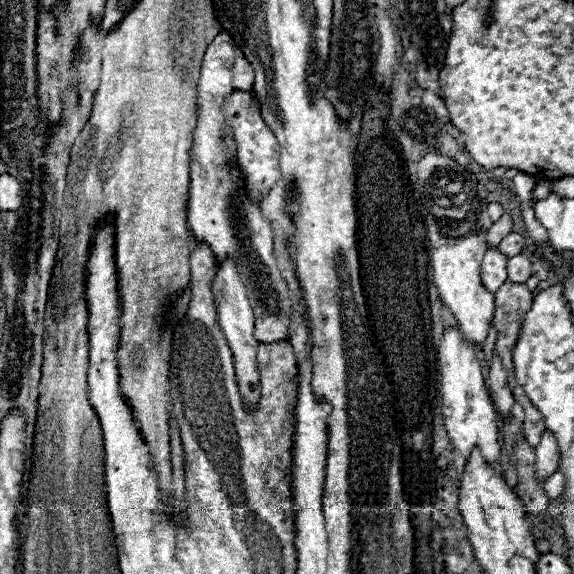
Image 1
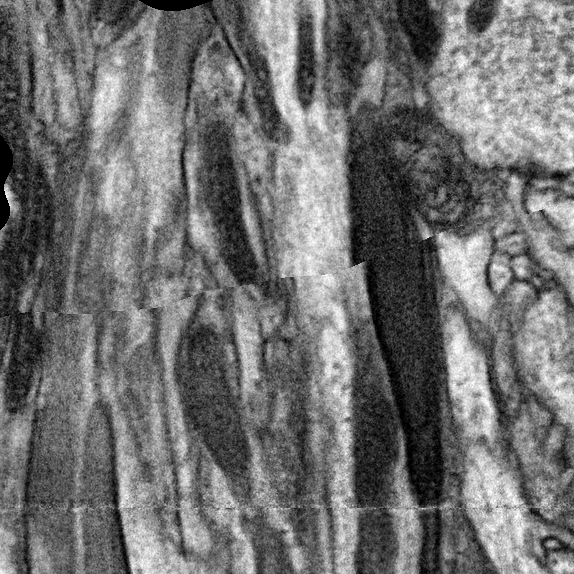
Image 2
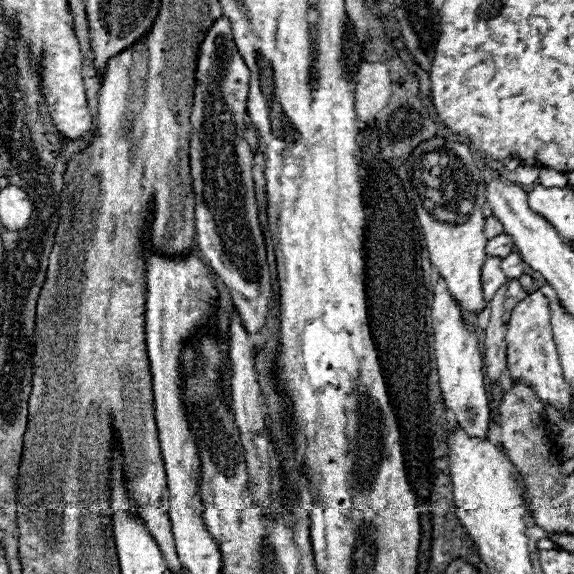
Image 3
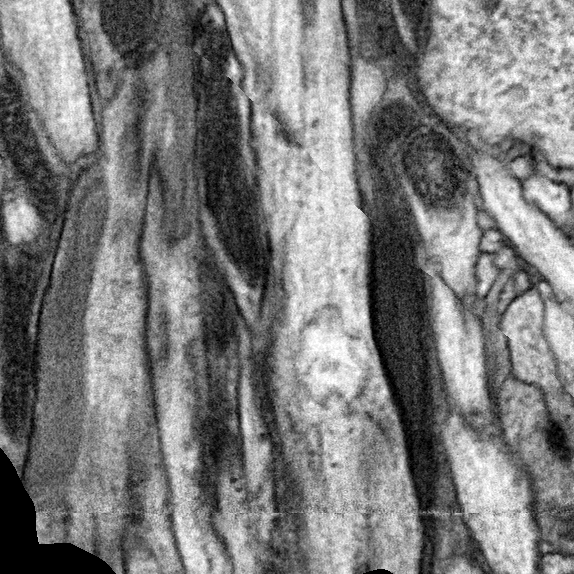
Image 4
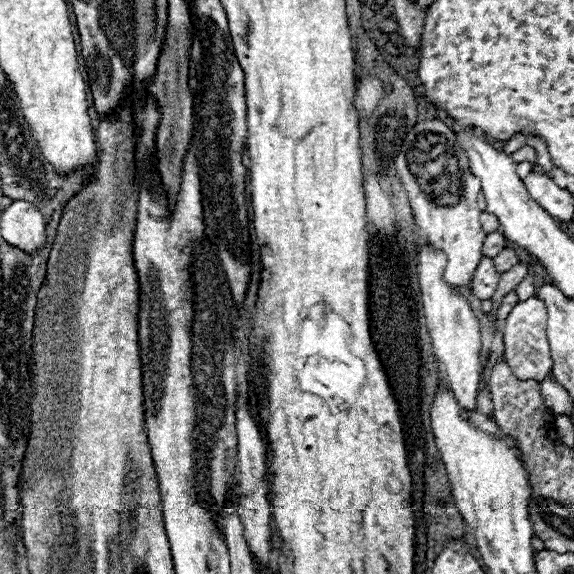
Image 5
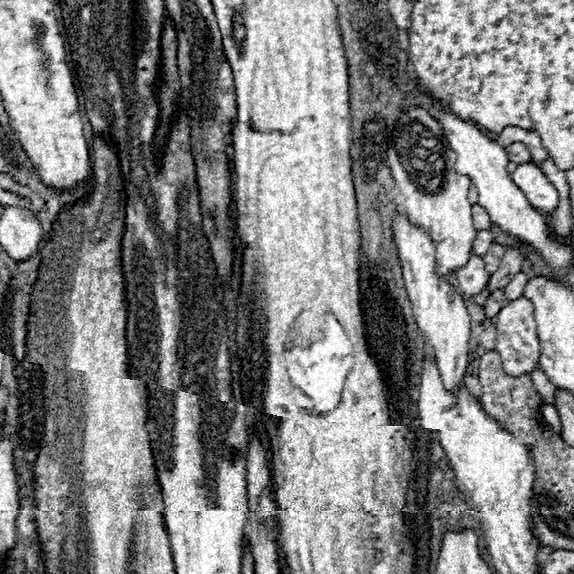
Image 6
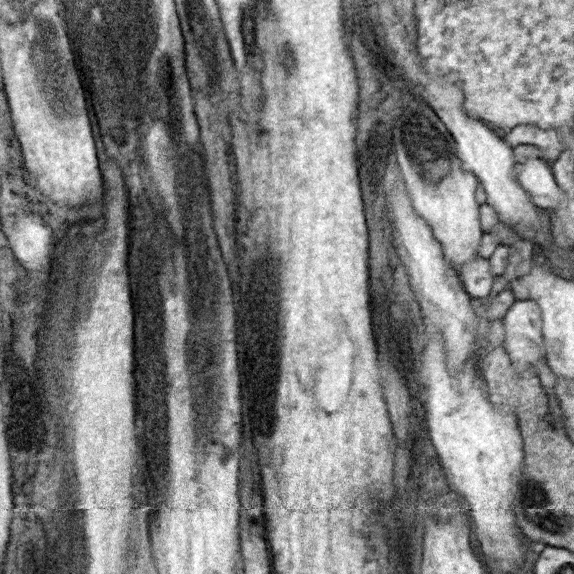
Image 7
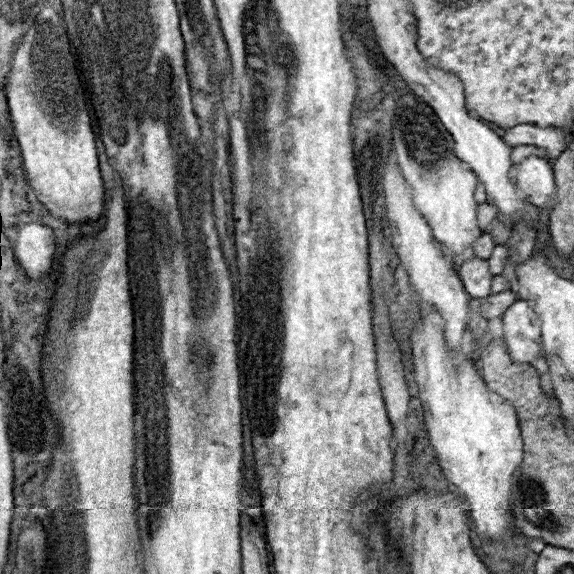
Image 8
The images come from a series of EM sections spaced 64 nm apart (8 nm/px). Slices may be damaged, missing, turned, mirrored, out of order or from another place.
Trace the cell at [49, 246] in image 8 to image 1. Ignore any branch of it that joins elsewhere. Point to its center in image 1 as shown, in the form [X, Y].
[9, 199]

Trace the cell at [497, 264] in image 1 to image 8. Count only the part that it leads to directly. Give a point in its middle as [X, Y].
[476, 278]

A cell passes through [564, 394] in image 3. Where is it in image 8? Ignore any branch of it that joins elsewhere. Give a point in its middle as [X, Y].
[522, 327]

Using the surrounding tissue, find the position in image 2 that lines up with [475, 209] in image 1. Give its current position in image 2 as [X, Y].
[468, 210]

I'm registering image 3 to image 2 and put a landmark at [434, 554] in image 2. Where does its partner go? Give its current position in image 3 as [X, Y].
[427, 555]

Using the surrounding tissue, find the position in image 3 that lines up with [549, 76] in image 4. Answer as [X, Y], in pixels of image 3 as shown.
[553, 80]

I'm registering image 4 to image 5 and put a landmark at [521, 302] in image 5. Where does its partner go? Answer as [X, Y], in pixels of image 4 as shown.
[517, 298]

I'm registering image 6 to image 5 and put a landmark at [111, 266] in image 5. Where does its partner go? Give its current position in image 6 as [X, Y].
[102, 264]

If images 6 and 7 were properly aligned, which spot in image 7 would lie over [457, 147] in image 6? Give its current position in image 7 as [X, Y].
[466, 149]

